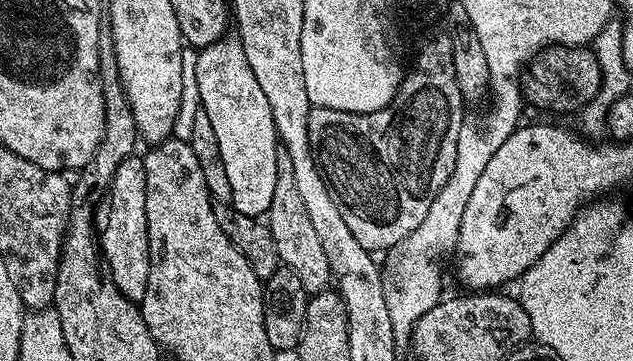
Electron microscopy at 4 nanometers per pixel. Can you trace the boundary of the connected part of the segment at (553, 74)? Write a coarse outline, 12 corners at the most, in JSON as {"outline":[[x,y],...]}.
{"outline":[[552,46],[526,65],[519,89],[543,112],[595,99],[601,66],[587,46]]}

